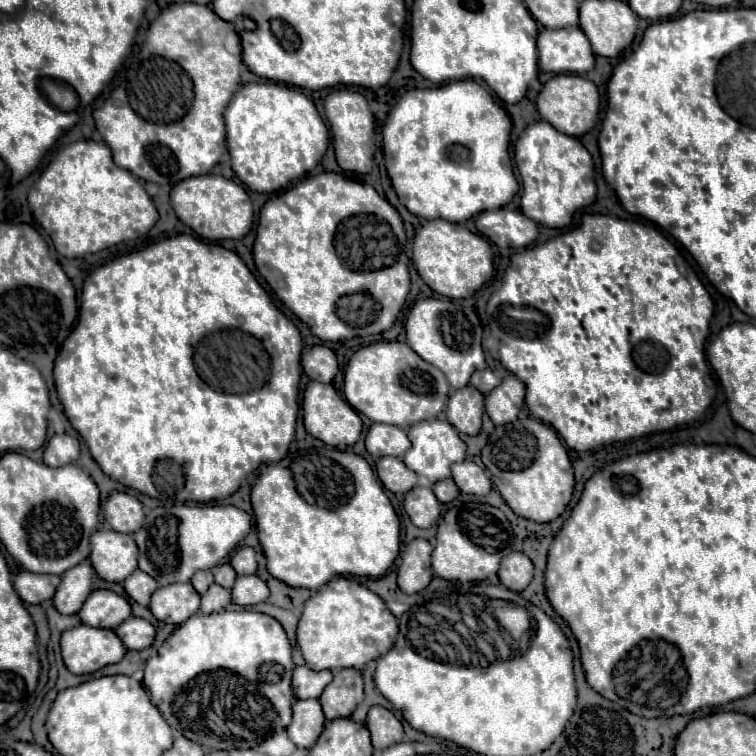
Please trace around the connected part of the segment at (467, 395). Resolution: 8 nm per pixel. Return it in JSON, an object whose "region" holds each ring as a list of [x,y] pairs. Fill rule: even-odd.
{"region":[[[471,385],[451,391],[445,413],[457,431],[477,435],[481,431],[481,417],[485,413],[485,395]]]}

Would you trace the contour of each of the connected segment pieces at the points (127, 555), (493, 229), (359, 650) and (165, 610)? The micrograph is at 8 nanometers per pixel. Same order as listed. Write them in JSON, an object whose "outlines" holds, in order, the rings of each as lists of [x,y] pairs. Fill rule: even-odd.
{"outlines":[[[[97,531],[91,535],[91,565],[105,581],[123,583],[137,569],[137,543],[133,535],[117,531]]],[[[511,209],[483,211],[475,225],[481,235],[489,237],[489,241],[499,247],[527,247],[539,235],[539,227],[533,219],[527,219],[527,215],[521,211]]],[[[335,577],[307,599],[297,627],[297,643],[313,671],[345,667],[359,669],[385,655],[393,647],[397,631],[399,625],[395,615],[377,593],[369,591],[355,579]]],[[[173,583],[167,587],[159,587],[155,595],[151,595],[151,613],[155,619],[163,623],[185,623],[191,615],[199,611],[199,593],[191,583]]]]}

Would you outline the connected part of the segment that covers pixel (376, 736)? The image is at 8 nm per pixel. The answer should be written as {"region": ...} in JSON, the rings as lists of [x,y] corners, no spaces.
{"region":[[[371,707],[367,715],[367,727],[371,731],[371,741],[377,751],[383,751],[395,743],[403,741],[401,721],[385,707]]]}

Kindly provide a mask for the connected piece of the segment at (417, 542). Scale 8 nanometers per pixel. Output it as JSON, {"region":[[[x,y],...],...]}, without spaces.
{"region":[[[413,539],[405,545],[401,555],[401,567],[397,569],[397,583],[405,593],[423,591],[433,579],[431,571],[431,543],[425,539]]]}

